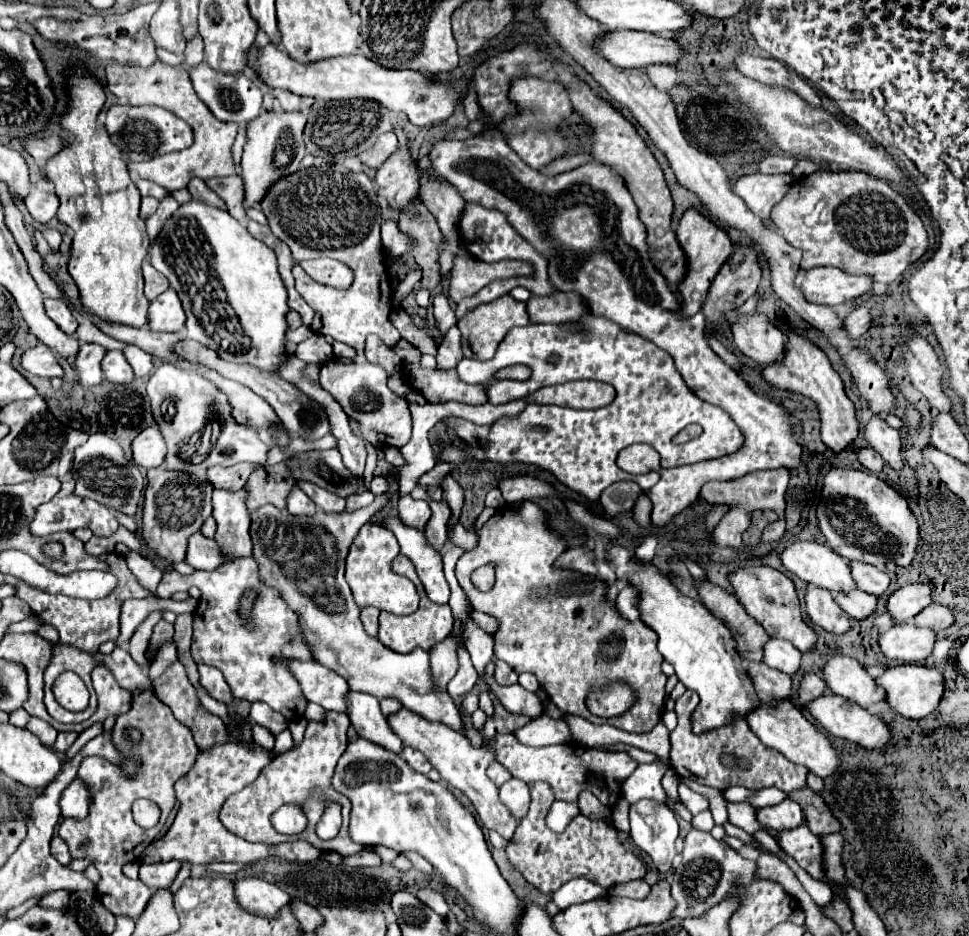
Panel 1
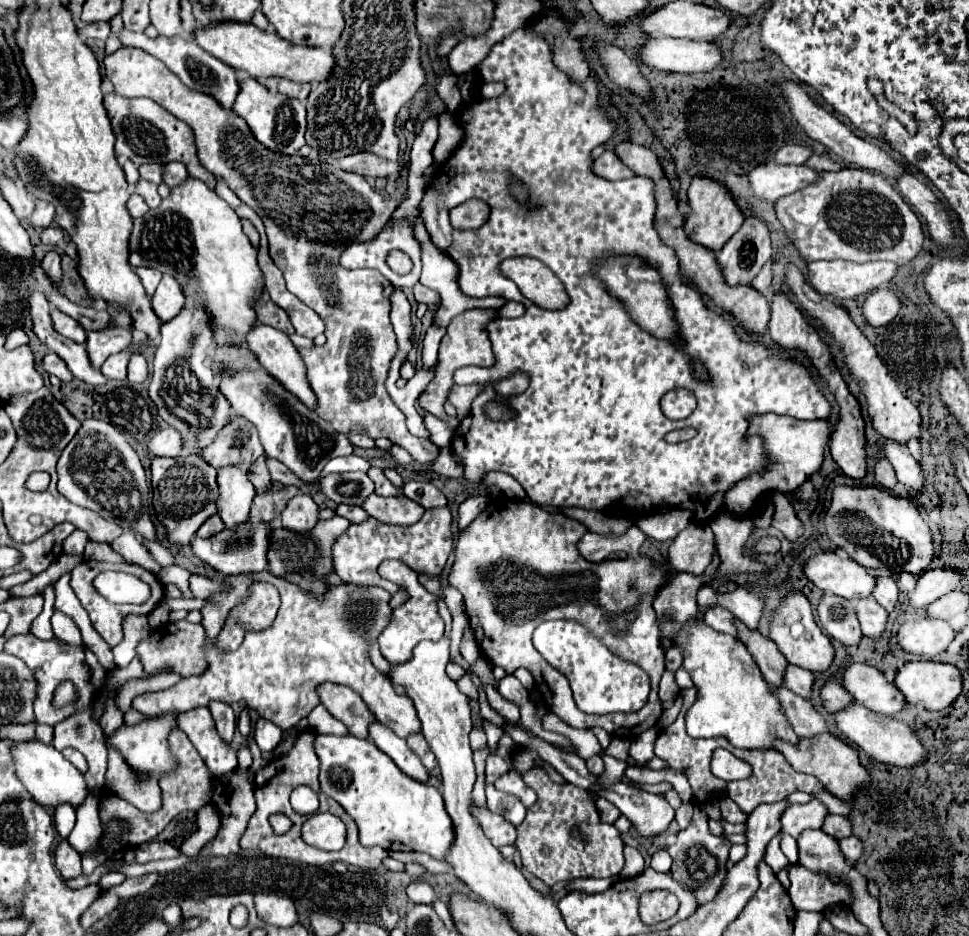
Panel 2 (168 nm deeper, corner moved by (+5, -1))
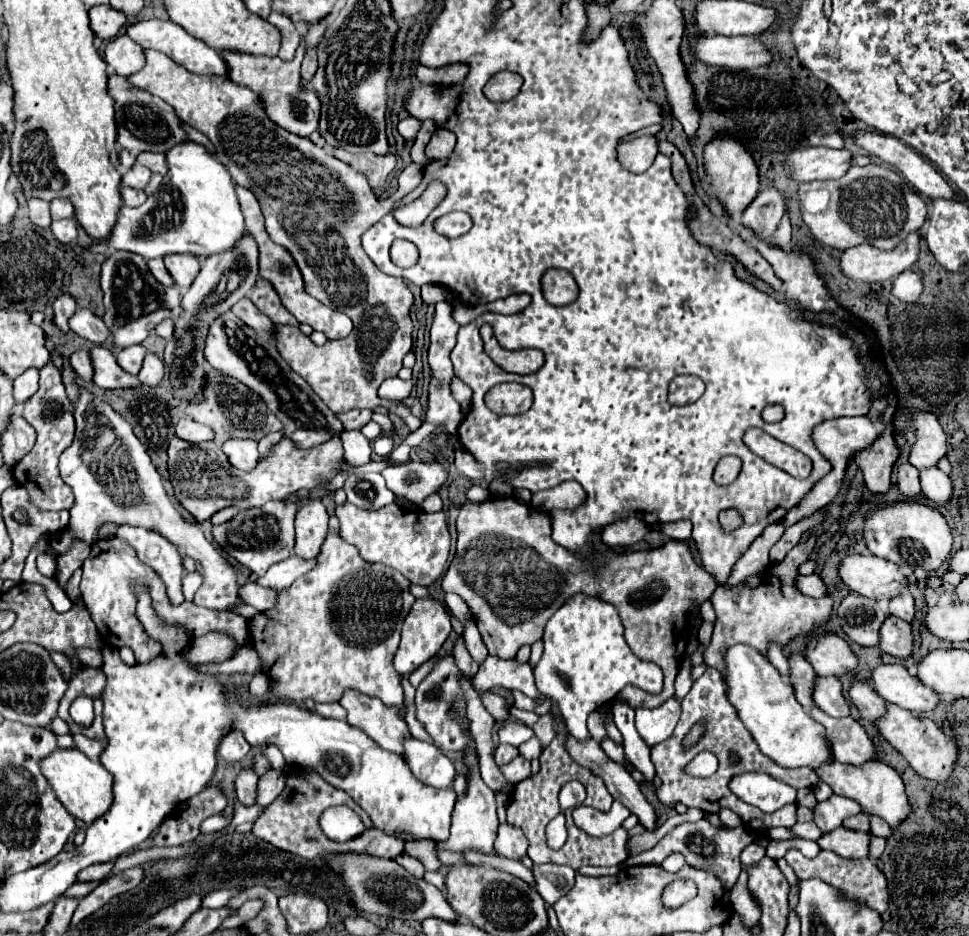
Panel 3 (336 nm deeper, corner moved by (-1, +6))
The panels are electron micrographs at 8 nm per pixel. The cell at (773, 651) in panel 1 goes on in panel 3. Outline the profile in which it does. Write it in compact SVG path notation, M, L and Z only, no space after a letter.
M816 677L814 701L830 717L850 715L850 705L842 695L842 683L836 677Z

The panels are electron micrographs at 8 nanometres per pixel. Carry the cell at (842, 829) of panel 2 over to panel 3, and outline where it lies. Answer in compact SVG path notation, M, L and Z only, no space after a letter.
M860 813L856 817L850 817L844 821L844 827L854 829L854 831L870 831L870 815L868 813Z

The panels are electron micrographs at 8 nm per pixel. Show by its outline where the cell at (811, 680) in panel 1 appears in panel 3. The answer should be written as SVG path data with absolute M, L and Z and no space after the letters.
M856 681L850 689L850 699L852 703L858 707L860 715L868 721L878 721L880 717L884 717L884 709L886 709L886 701L880 699L878 693L874 693L874 689L868 683L860 683Z

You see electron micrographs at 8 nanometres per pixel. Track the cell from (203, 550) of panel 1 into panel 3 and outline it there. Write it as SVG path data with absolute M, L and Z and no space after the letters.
M270 501L262 507L244 509L240 511L232 521L218 525L212 529L214 539L224 547L224 551L240 561L244 567L254 571L258 577L262 577L270 565L284 561L290 557L290 551L294 549L294 517L296 509L300 509L300 503L296 501Z

